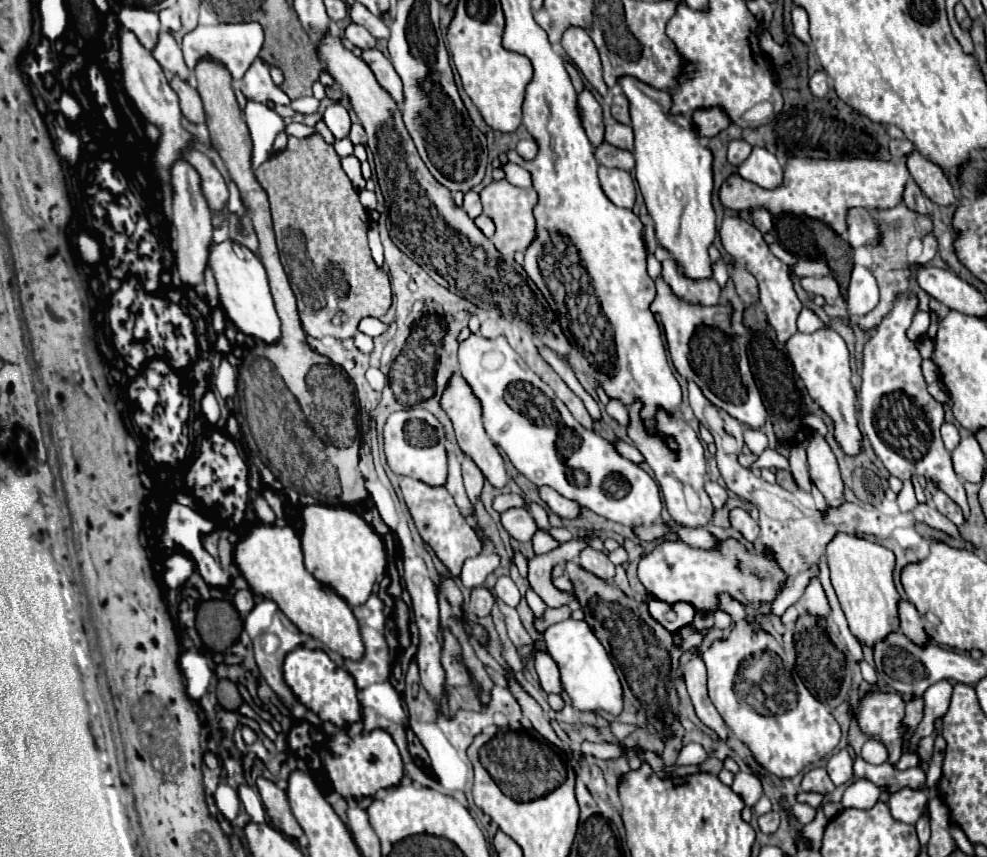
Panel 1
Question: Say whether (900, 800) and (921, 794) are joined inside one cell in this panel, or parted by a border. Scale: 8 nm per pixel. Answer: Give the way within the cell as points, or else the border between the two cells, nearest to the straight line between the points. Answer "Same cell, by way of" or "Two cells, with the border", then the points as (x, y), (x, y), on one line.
Same cell, by way of (905, 803)

